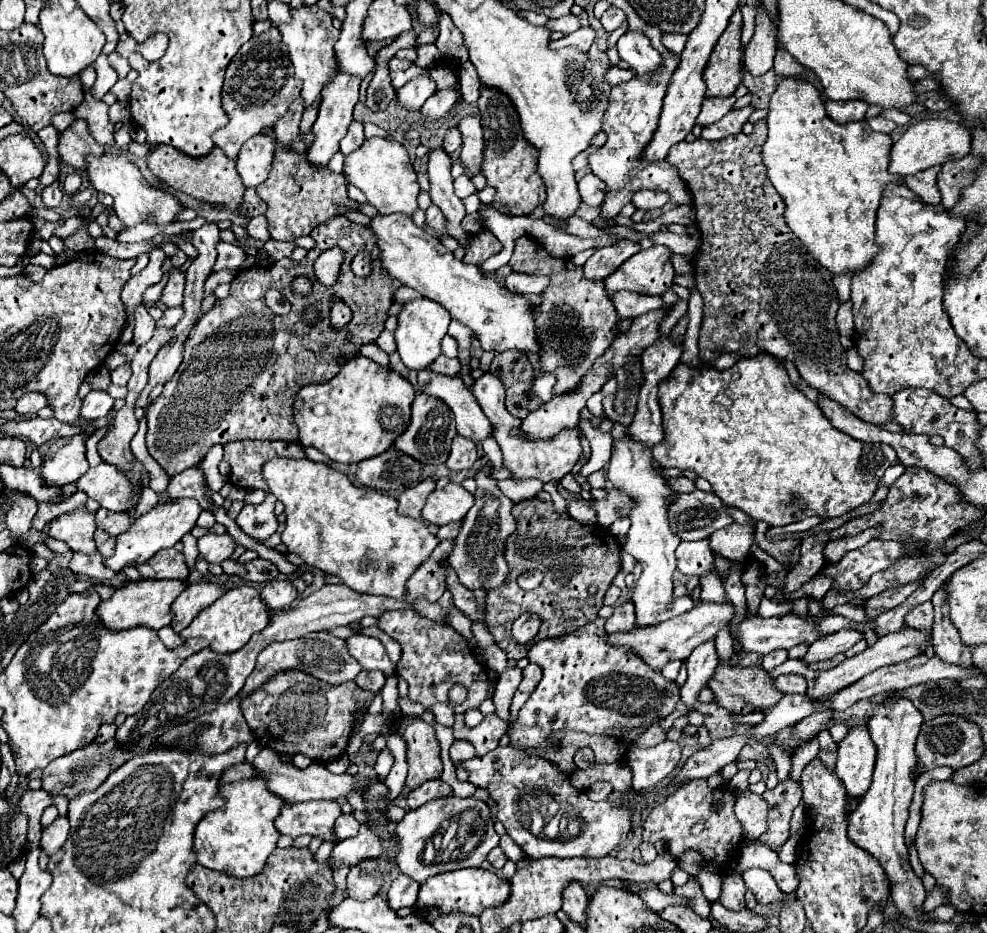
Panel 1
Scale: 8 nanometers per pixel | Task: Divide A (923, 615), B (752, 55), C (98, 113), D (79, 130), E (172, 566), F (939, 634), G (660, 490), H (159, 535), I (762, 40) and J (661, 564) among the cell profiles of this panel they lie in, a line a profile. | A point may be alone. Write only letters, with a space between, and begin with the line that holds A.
A
B I
C
D
E
F
G J
H

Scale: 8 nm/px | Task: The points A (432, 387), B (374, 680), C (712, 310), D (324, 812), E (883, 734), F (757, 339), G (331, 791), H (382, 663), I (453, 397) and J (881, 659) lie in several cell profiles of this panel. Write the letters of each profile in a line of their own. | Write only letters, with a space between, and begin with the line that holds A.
A I
B
C F
D
E
G
H
J

